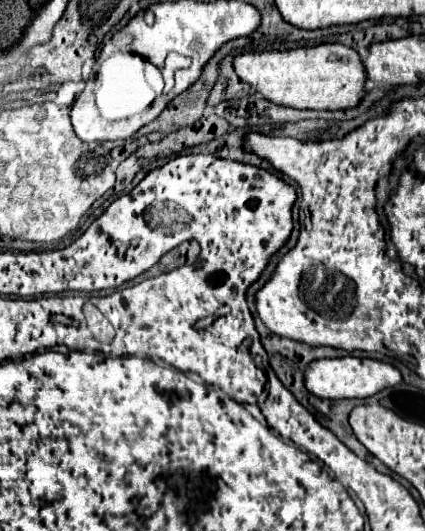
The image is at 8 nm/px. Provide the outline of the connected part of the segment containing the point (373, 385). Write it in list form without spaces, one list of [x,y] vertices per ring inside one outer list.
[[[340,357],[340,359],[320,359],[312,361],[304,371],[306,389],[320,399],[366,399],[370,395],[380,393],[386,387],[394,387],[402,381],[402,375],[396,367],[376,361],[376,359],[360,359],[360,357]]]

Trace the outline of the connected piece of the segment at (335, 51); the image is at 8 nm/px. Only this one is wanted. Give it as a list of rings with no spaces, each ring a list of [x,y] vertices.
[[[322,43],[316,47],[300,47],[292,51],[250,51],[240,53],[232,61],[236,75],[256,93],[276,105],[296,109],[348,109],[356,107],[364,95],[364,69],[360,55],[340,43]]]

